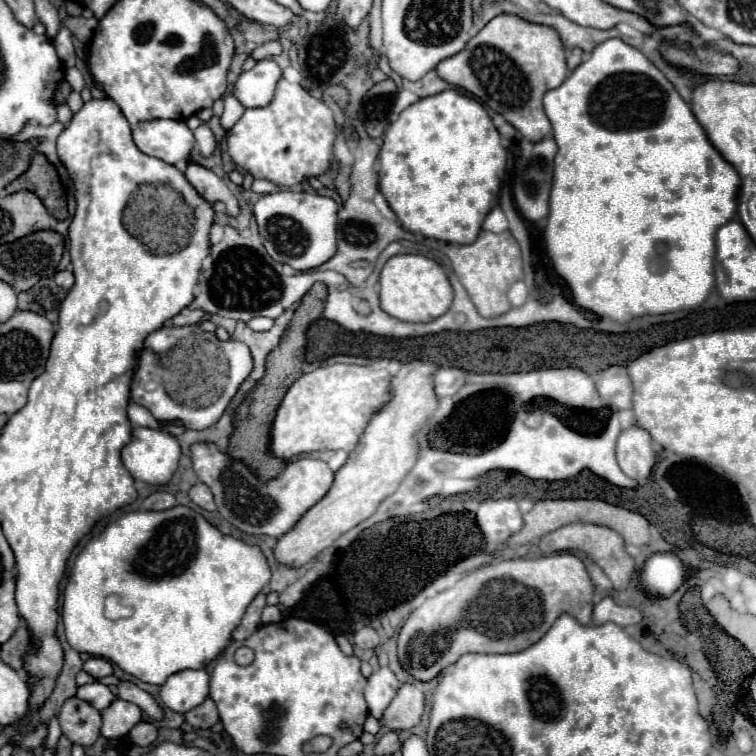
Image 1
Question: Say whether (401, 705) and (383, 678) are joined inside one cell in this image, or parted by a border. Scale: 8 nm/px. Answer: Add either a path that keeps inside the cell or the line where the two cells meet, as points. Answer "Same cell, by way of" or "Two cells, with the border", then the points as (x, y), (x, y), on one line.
Two cells, with the border (382, 724), (386, 708), (390, 706), (392, 700), (394, 700), (396, 694), (398, 693), (398, 690), (400, 689), (400, 686), (402, 685)

